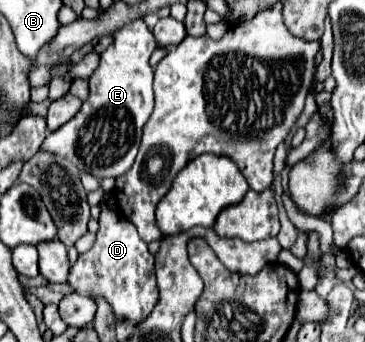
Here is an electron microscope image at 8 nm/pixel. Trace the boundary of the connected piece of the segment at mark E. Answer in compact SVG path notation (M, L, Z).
M141 18L123 26L121 30L117 30L113 36L113 44L101 54L99 68L95 70L95 74L89 80L91 94L83 102L83 108L71 122L67 122L59 130L47 134L41 148L51 150L53 154L71 160L81 172L89 172L97 178L119 178L121 174L125 174L133 166L133 160L137 156L137 148L141 142L141 130L153 110L153 86L151 86L153 84L153 68L149 66L149 56L155 52L155 48L157 48L155 38Z

